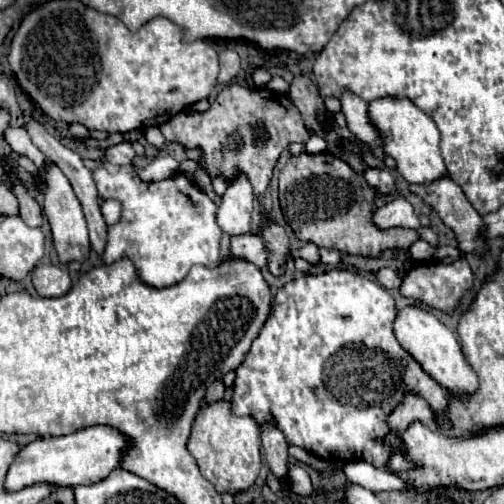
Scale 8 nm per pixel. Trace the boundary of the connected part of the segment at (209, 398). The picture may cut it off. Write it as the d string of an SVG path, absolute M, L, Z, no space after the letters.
M218 379L218 381L210 383L210 387L208 387L208 391L206 391L204 403L212 403L212 401L218 401L218 399L222 399L222 397L224 397L224 383L222 383L222 379Z

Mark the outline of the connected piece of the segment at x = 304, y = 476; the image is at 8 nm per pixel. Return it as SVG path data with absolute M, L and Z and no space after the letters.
M290 463L288 465L288 487L290 491L306 497L312 495L312 483L310 483L310 475L304 467L300 467L298 463Z

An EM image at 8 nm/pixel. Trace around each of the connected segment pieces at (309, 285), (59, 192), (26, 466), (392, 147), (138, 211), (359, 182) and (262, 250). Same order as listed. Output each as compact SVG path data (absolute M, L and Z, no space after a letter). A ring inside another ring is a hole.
M332 269L320 275L302 275L286 285L282 285L274 297L274 311L268 317L268 321L264 323L264 327L260 329L260 333L256 335L256 339L252 341L252 347L246 355L246 359L242 361L242 365L236 369L236 381L234 381L234 397L232 397L232 407L236 415L252 415L258 425L262 425L264 421L268 421L268 417L272 417L278 425L278 429L284 433L288 443L294 443L310 453L314 453L316 457L324 459L324 461L342 461L342 463L350 463L350 461L368 461L372 465L376 465L382 471L390 471L386 467L388 457L390 457L390 449L382 443L382 437L388 433L388 425L386 425L386 417L388 413L402 401L402 395L406 391L416 391L420 393L436 413L442 413L446 409L446 391L414 361L414 357L402 349L402 345L398 343L398 339L394 337L392 331L392 321L396 317L396 307L394 307L394 299L390 295L390 291L358 273L346 271L346 269Z
M52 165L48 169L48 189L44 193L44 213L48 217L48 223L52 227L52 237L54 237L54 247L58 251L58 259L62 265L68 265L72 261L82 263L90 255L90 241L88 241L88 227L82 211L82 203L74 195L74 189L66 175Z
M104 425L82 427L74 433L60 437L34 439L24 447L20 447L20 451L16 453L4 477L4 489L8 493L14 493L36 483L50 483L56 487L92 485L96 481L102 481L112 469L120 467L120 457L124 449L126 449L126 437L116 429Z
M392 95L374 99L368 103L368 117L382 137L384 153L396 161L396 169L406 181L424 183L446 175L446 165L440 155L440 131L434 121L410 99Z
M128 165L128 167L120 167L118 171L108 171L106 167L100 167L92 173L94 183L98 187L98 195L102 199L116 199L122 205L122 217L116 223L116 229L108 229L108 243L106 243L102 261L106 265L110 265L124 257L130 259L136 267L140 281L150 287L156 287L156 289L176 285L178 281L182 281L188 275L190 267L194 267L194 265L204 265L210 269L216 267L220 261L218 253L220 253L222 229L216 223L218 207L212 203L212 199L204 191L200 191L180 171L162 181L142 181L136 175L136 171L138 171L136 165Z
M300 153L290 157L280 173L280 207L286 223L294 235L318 247L338 249L348 255L362 255L378 259L386 249L408 249L418 241L418 233L412 229L380 229L372 221L376 189L368 185L364 177L354 173L342 159L330 153ZM338 179L338 191L336 191Z
M246 233L240 237L232 239L232 255L236 257L244 257L246 261L254 263L256 267L264 267L268 261L268 249L266 243L262 239L262 235L254 235L254 233Z

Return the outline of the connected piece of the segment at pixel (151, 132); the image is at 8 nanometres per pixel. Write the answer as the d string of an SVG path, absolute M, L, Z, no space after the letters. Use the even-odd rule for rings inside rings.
M148 127L148 129L144 131L144 139L146 139L150 145L158 147L158 149L166 143L166 139L164 139L164 135L162 135L162 131L160 131L158 127Z

